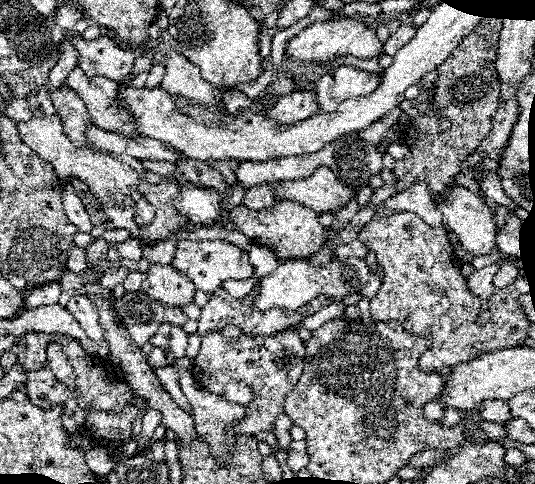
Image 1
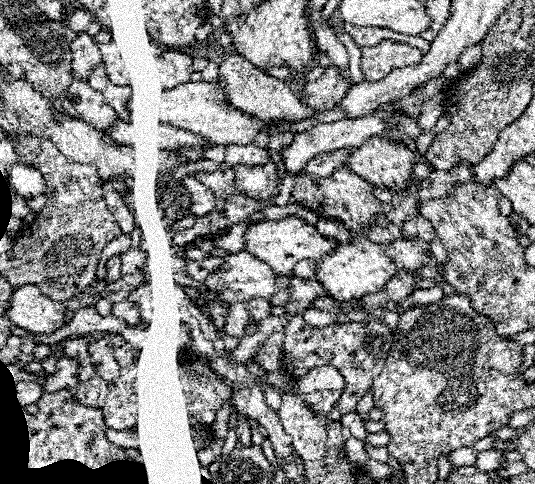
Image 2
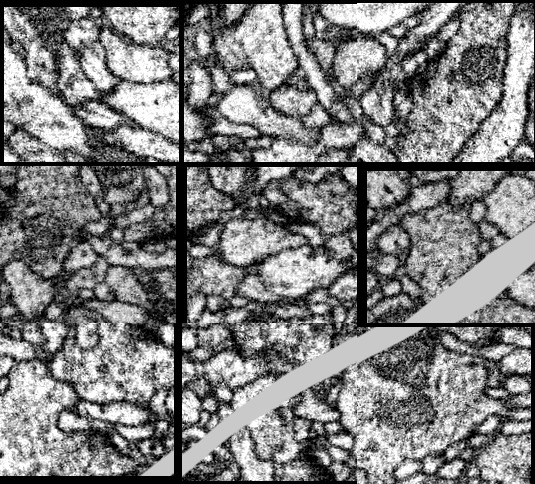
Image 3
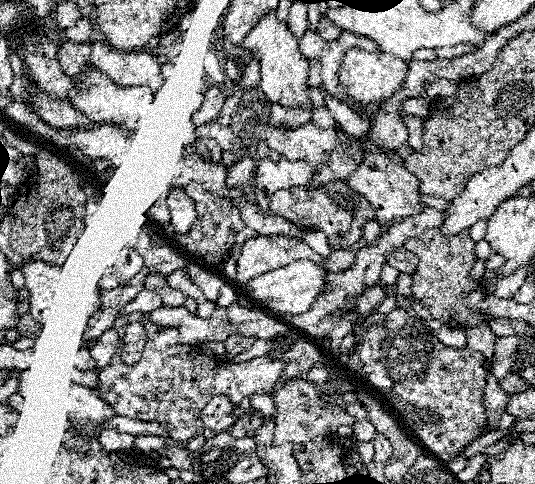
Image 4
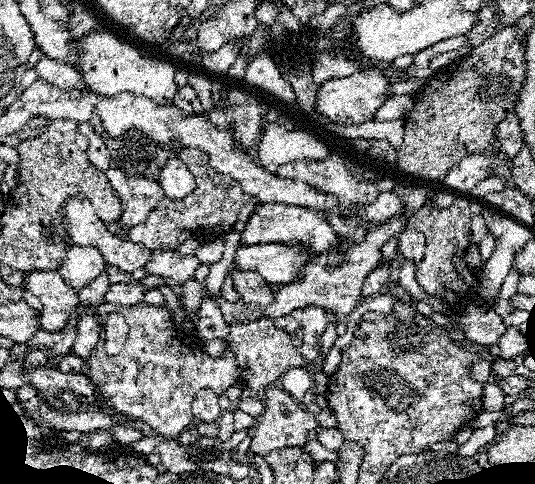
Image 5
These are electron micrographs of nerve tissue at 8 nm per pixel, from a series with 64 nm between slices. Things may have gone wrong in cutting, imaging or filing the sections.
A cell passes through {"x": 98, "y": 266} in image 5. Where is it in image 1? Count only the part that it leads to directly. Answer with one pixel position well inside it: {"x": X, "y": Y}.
{"x": 76, "y": 263}

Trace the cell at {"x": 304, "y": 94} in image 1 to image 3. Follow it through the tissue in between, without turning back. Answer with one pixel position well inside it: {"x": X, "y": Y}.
{"x": 290, "y": 100}

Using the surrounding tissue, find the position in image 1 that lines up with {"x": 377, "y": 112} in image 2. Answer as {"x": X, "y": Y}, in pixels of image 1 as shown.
{"x": 332, "y": 145}

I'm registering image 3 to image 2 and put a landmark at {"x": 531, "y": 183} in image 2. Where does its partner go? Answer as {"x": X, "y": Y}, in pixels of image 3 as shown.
{"x": 513, "y": 191}

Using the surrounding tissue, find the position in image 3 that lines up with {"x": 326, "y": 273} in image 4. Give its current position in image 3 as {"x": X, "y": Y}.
{"x": 318, "y": 262}

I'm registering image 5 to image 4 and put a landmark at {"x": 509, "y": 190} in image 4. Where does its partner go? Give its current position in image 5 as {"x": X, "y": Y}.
{"x": 487, "y": 175}

